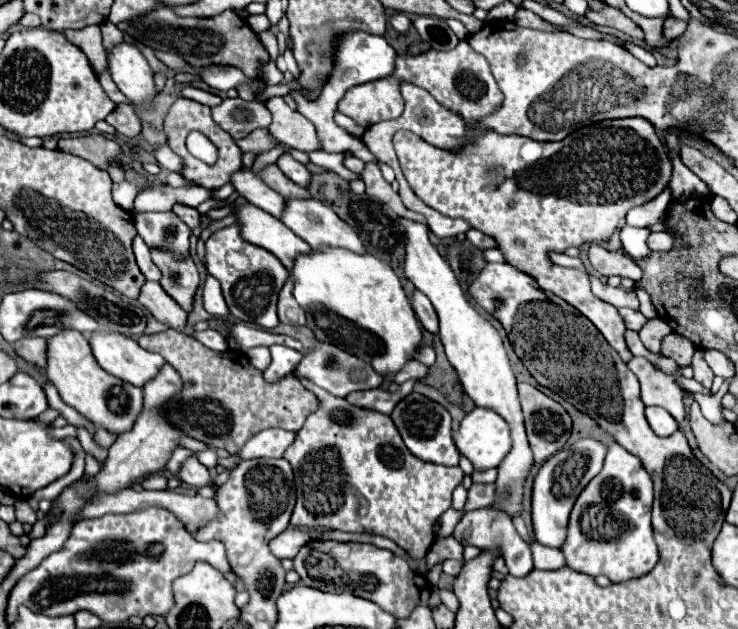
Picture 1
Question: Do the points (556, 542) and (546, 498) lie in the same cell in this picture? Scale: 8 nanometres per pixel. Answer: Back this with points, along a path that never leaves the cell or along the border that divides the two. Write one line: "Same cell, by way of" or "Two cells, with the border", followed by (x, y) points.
Same cell, by way of (547, 533)

